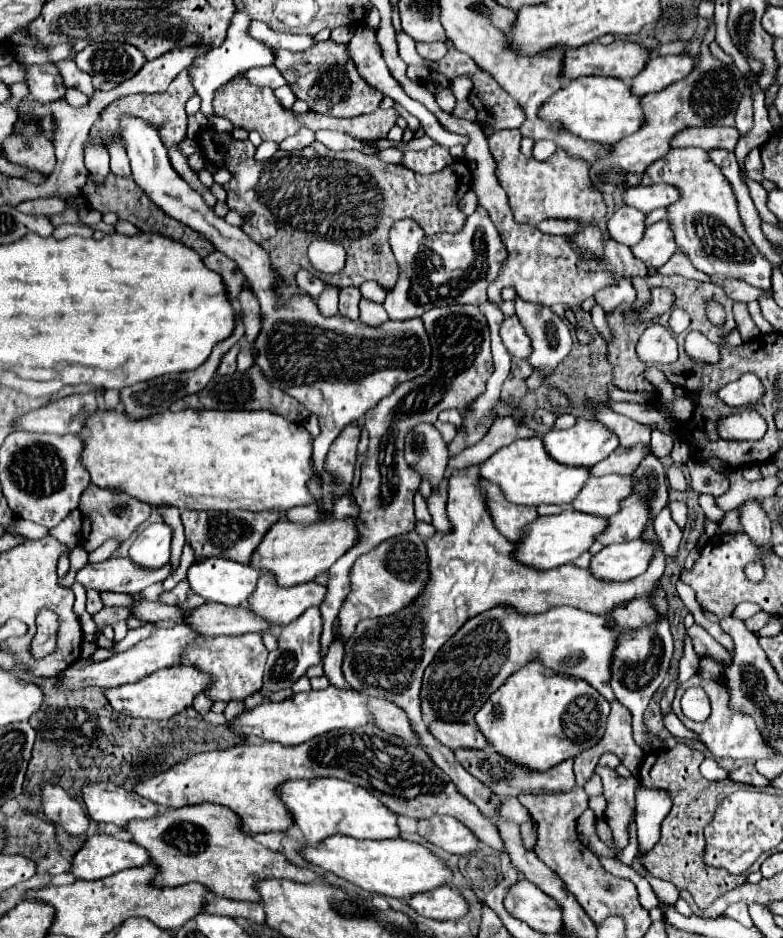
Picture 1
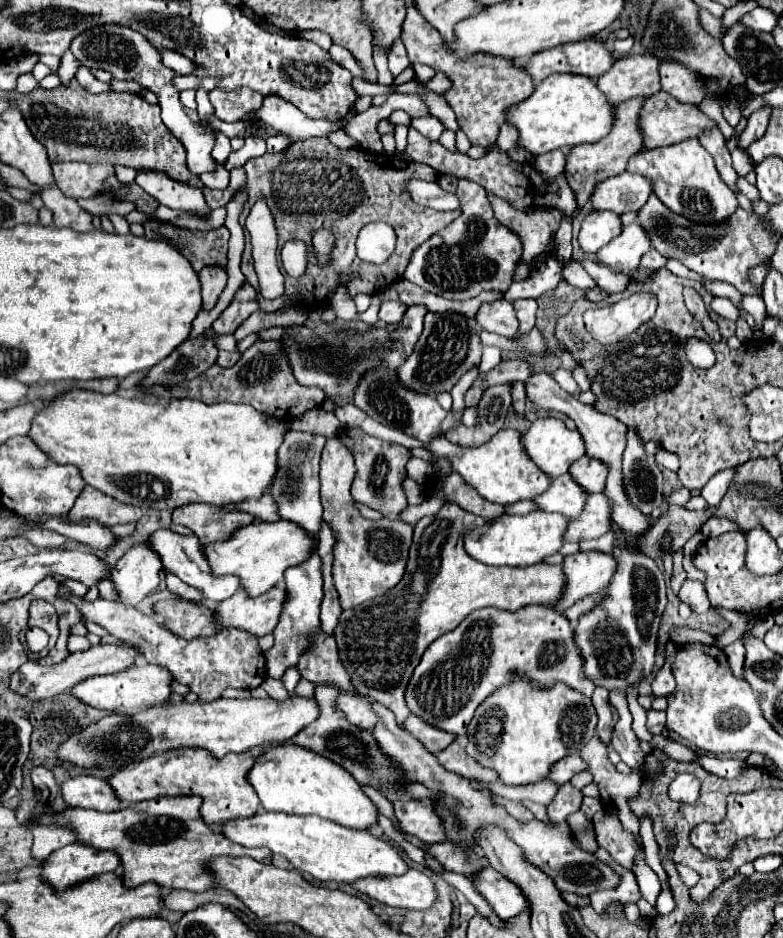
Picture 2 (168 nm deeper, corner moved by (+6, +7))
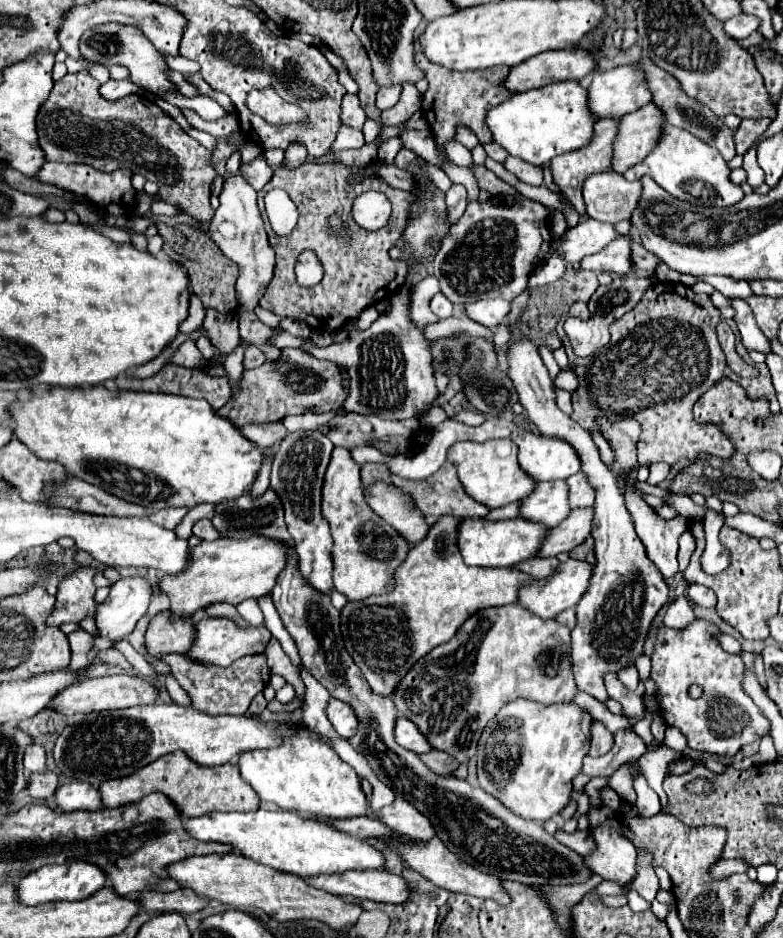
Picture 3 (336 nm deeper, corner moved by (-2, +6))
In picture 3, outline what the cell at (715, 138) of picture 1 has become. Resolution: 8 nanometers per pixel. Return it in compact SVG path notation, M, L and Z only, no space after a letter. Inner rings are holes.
M652 103L624 115L618 121L618 135L614 139L614 155L612 155L612 171L624 173L628 167L640 163L652 147L658 143L658 133L662 133L664 115Z

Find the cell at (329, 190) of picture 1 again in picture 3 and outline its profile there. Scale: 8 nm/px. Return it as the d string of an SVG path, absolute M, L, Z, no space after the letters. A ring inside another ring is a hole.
M302 165L296 171L278 169L274 177L266 183L264 193L268 193L272 187L280 187L290 195L290 199L298 207L300 219L288 237L270 237L272 239L270 245L276 251L276 269L270 285L266 287L260 307L280 317L306 321L318 331L334 333L342 325L346 325L346 321L356 319L366 307L394 295L398 287L406 281L406 273L408 273L406 263L392 261L388 249L402 237L404 227L408 225L408 209L416 199L412 193L394 189L382 179L350 183L348 175L354 171L358 171L358 167ZM370 189L382 191L392 203L392 217L390 217L392 229L388 225L378 231L366 231L362 227L356 227L350 207L358 195ZM334 213L338 213L348 223L350 237L354 237L354 243L346 243L344 239L334 239L334 235L328 233L328 217ZM304 249L312 249L318 255L320 263L324 265L324 277L314 287L300 287L296 283L294 265Z

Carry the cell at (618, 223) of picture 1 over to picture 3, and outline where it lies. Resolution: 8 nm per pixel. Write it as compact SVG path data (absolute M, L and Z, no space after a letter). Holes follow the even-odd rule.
M596 219L580 221L576 227L570 227L560 239L554 239L546 255L558 255L568 265L578 263L582 257L600 251L616 237L616 229L610 223L598 223Z

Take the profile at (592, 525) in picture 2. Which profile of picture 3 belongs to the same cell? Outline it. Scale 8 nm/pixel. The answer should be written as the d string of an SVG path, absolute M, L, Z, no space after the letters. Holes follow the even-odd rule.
M592 507L570 511L568 519L546 533L546 543L542 543L542 551L538 551L536 557L556 557L558 553L568 553L580 545L590 535L592 515Z

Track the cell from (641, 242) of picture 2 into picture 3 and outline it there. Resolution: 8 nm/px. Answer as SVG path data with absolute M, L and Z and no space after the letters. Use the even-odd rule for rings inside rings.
M618 237L610 241L602 251L586 257L580 261L582 269L588 271L606 271L606 273L618 273L626 275L632 269L630 263L630 237Z

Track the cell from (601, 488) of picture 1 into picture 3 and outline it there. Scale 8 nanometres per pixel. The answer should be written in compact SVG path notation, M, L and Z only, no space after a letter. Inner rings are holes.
M558 479L554 483L536 483L534 491L520 501L518 517L542 523L546 527L556 527L568 513L568 487L566 481Z

